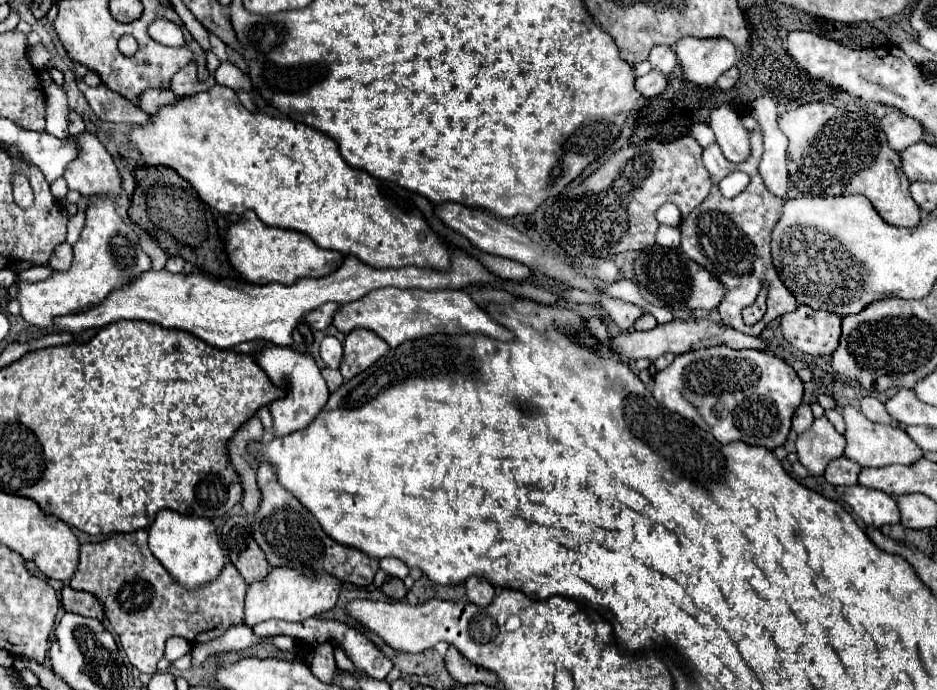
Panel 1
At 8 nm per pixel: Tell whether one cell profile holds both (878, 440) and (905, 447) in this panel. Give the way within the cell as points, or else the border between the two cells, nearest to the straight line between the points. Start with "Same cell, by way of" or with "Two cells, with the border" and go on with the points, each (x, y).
Same cell, by way of (891, 443)

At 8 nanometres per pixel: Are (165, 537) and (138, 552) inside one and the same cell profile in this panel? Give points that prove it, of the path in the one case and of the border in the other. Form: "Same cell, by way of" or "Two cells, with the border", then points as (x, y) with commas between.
Two cells, with the border (147, 528), (148, 545), (153, 556), (165, 567), (169, 576), (173, 576), (177, 580), (177, 584), (187, 588)

